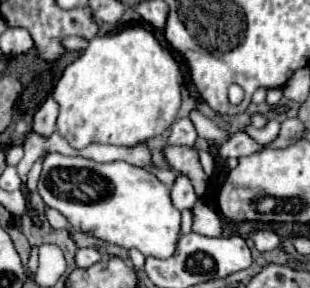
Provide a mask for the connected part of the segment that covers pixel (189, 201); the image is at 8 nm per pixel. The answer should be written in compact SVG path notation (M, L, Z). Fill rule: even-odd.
M183 174L177 176L177 180L175 180L173 188L171 188L171 198L173 198L173 202L175 202L175 206L177 206L179 210L193 208L193 204L199 200L199 196L195 194L189 178L183 176Z

